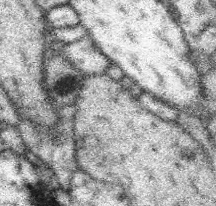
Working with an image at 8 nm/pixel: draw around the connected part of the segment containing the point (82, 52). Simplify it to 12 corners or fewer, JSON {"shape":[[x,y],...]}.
{"shape":[[90,37],[65,43],[59,55],[84,75],[106,74],[111,61]]}

